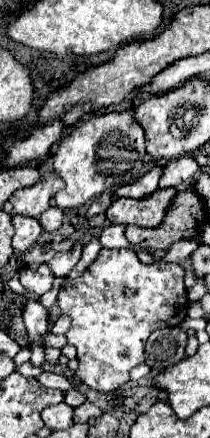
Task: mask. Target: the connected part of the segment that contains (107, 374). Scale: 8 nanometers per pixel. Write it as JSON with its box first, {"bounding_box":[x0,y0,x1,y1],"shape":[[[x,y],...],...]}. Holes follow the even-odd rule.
{"bounding_box":[58,248,188,392],"shape":[[[102,248],[82,276],[62,284],[58,306],[72,318],[66,338],[68,344],[78,350],[76,376],[92,390],[110,392],[130,382],[130,370],[144,362],[142,350],[154,328],[178,326],[186,318],[188,298],[184,288],[184,268],[164,260],[146,266],[130,248]],[[126,286],[136,290],[134,298],[122,294]]]}

